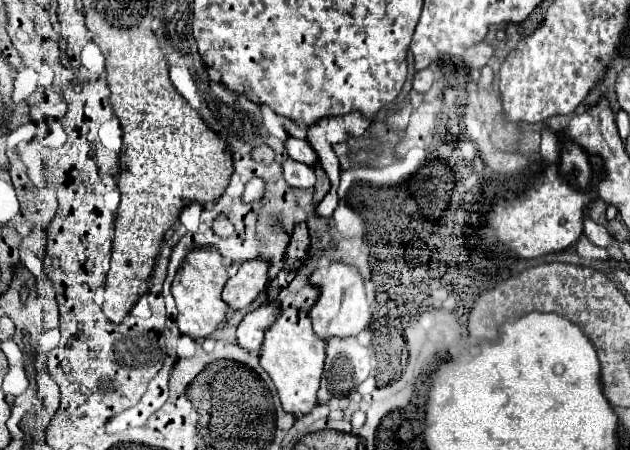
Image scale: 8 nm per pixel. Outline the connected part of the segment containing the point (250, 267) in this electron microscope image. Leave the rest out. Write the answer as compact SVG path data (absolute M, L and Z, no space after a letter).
M263 258L249 260L241 264L239 272L227 280L223 288L223 300L233 308L245 308L249 306L265 288L269 282L269 262Z

